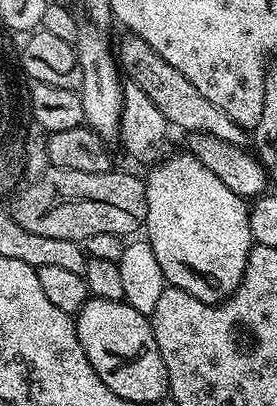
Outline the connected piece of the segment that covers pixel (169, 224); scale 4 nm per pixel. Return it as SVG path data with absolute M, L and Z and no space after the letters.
M181 151L181 153L175 154L174 157L172 155L168 156L164 161L154 164L150 169L153 170L150 171L149 177L146 176L144 178L145 194L147 195L147 215L145 216L143 233L151 243L151 251L155 251L155 259L159 259L159 267L163 267L163 275L165 276L166 282L172 288L187 291L195 299L205 301L208 305L215 305L219 301L224 301L241 282L243 271L247 267L249 250L255 244L251 235L249 205L247 204L246 198L235 195L235 191L230 191L216 175L211 175L211 171L207 171L207 167L203 167L203 163L199 163L199 159L192 157L188 151Z

